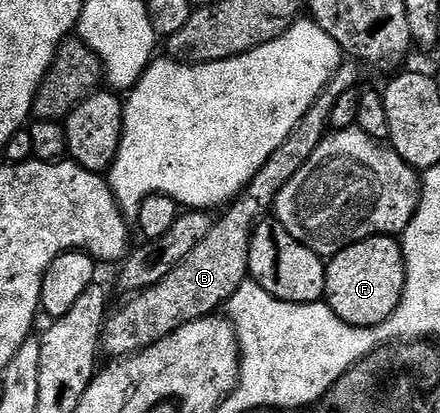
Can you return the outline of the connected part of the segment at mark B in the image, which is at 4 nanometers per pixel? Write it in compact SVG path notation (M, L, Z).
M350 60L343 61L340 69L326 86L324 93L315 100L312 108L308 108L308 112L304 112L300 124L296 124L296 128L292 128L288 140L284 140L284 144L280 144L280 148L276 148L276 152L272 152L272 156L268 156L268 160L258 169L254 179L243 188L242 193L233 202L221 211L221 214L223 213L222 219L219 217L215 221L214 227L208 232L208 236L204 236L204 240L200 240L200 244L196 244L196 248L192 248L192 252L188 252L186 259L176 268L172 268L172 272L168 272L168 276L164 276L164 280L160 280L160 284L156 284L147 290L138 291L129 299L130 303L123 310L118 310L115 314L113 311L107 317L100 346L105 353L107 350L111 354L109 356L111 359L121 360L129 355L138 354L144 348L164 340L184 324L195 322L198 318L211 317L217 311L214 309L217 306L218 309L225 307L236 292L236 288L240 288L240 284L247 281L250 269L248 252L250 251L250 238L254 234L254 228L273 211L274 201L280 196L284 184L288 184L288 180L292 180L292 176L296 176L296 172L300 172L300 168L304 168L304 164L308 164L308 156L312 156L312 152L316 152L318 145L326 138L332 108L335 106L336 100L340 96L344 96L344 92L353 90L359 85L357 83L358 70L353 64L355 65Z

